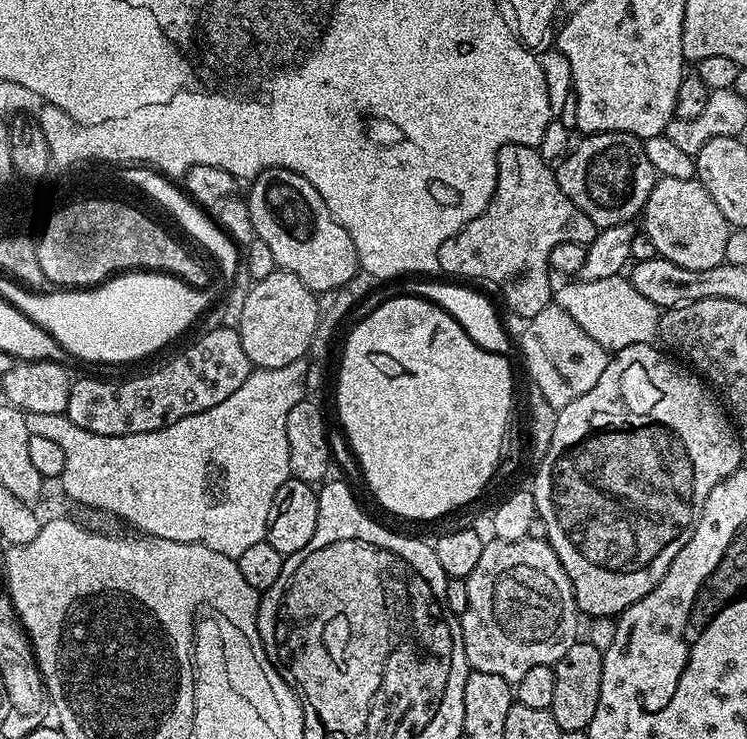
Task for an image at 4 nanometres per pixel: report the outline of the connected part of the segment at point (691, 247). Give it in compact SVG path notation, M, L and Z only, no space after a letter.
M660 176L644 204L643 220L642 231L654 242L656 255L663 260L686 266L686 270L710 270L725 263L730 225L699 180Z

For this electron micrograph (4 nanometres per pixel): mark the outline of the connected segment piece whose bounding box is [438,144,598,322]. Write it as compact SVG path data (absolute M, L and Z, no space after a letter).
M503 144L496 155L496 189L486 210L482 210L478 218L466 222L466 226L462 226L458 234L446 238L446 242L442 242L438 250L439 271L445 272L443 275L448 278L459 278L464 282L489 280L492 284L504 284L521 275L513 288L505 290L504 300L508 303L509 310L514 315L521 316L521 321L524 322L542 314L542 310L546 310L553 303L554 284L548 281L550 250L554 250L554 246L562 242L590 245L598 231L596 223L585 212L578 210L574 202L566 198L566 194L562 194L562 186L558 186L553 165L548 165L538 153L536 148L525 144Z

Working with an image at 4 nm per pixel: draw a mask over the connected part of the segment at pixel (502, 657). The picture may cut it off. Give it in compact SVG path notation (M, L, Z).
M525 538L506 542L489 539L482 550L482 558L478 558L478 566L466 578L470 602L461 614L460 629L462 642L466 650L469 669L484 674L498 674L498 678L506 678L515 686L534 666L543 664L556 665L578 642L576 631L580 628L582 613L576 607L574 590L562 562L558 562L558 554L548 545L547 539L532 540Z

